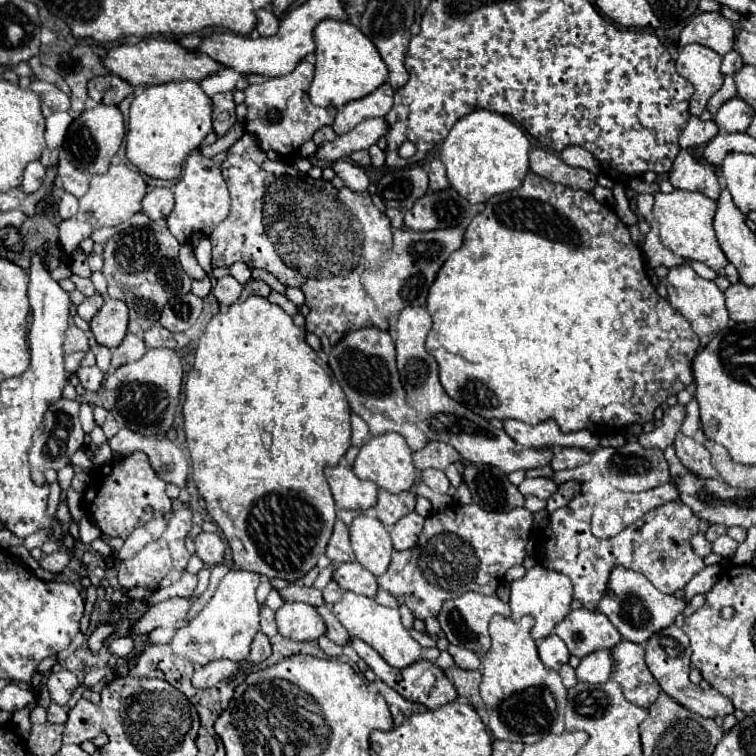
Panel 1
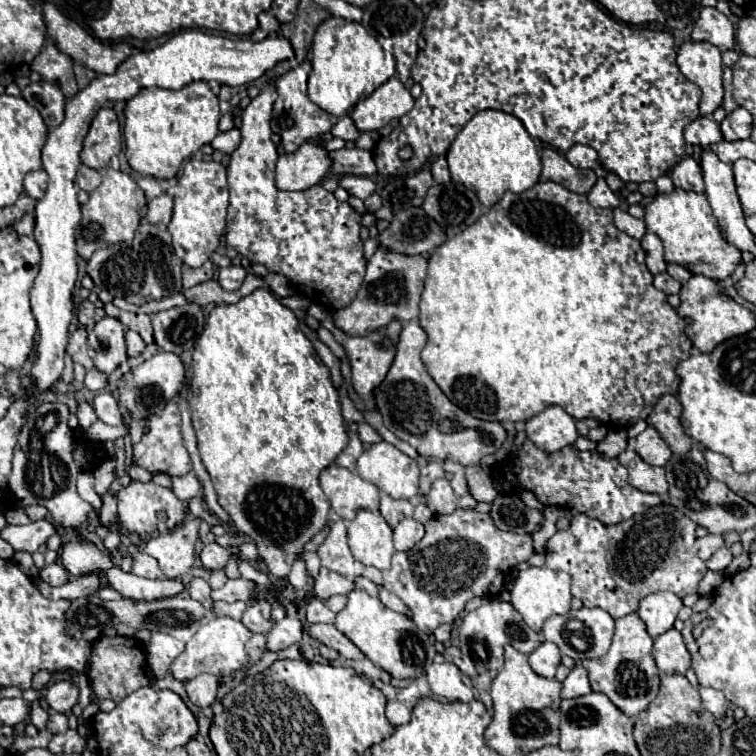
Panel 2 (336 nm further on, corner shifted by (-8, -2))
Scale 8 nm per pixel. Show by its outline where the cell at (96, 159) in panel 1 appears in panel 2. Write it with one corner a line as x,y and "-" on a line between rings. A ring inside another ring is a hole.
104,107
96,113
82,147
82,163
100,171
122,149
120,123
114,109

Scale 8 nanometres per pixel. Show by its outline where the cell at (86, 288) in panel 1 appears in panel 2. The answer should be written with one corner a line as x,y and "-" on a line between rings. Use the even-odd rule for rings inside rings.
106,303
104,305
106,313
110,317
118,317
126,327
130,327
132,331
140,333
140,337
146,341
146,343
152,343
154,341
154,329
152,329
152,319
150,315
146,313
128,313
128,311
122,311
122,309
116,309
112,303

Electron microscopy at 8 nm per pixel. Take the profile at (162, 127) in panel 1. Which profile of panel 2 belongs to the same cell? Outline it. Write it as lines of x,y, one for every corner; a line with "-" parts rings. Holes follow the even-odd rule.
194,81
178,91
160,87
142,89
126,103
124,113
126,159
134,171
156,179
174,179
182,161
220,133
218,121
222,117
218,97
204,81

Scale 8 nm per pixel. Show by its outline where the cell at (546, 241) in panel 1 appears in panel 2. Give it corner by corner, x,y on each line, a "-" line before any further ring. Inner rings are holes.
538,181
532,189
520,195
506,193
474,225
436,247
430,255
426,287
420,301
420,325
428,333
422,361
432,379
454,405
464,407
470,415
484,421
528,421
542,413
548,405
560,405
574,419
596,419
604,425
622,423
622,427
632,427
638,419
646,419
650,415
662,395
678,393
680,377
676,375
676,365
682,359
688,359
692,351
692,341
684,331
684,317
680,317
666,301
666,295
652,285
652,279
654,277
644,263
644,249
640,247
640,241
616,229
612,209
596,209
588,203
586,195
572,193
552,181

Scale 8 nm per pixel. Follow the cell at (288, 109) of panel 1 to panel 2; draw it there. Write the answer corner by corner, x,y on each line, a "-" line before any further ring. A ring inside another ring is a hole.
296,67
296,69
290,69
286,75
278,77
276,79
276,93
278,93
278,99
274,103
274,117
272,117
272,131
278,133
282,137
282,143
284,143
284,149
288,153
294,153
304,141
308,141
310,137
316,137
320,139
322,133
328,133
338,117
326,113
324,109
320,109
318,105
314,105
310,99
308,99
308,93
306,93
306,71
302,67

